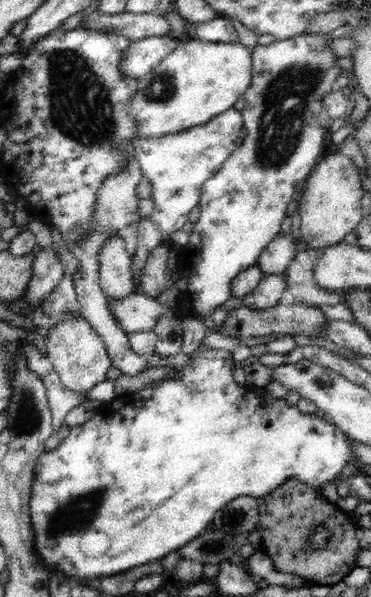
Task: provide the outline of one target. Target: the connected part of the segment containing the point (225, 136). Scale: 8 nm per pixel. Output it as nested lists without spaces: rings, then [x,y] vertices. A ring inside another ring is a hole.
[[[234,107],[225,110],[219,116],[212,118],[204,125],[196,126],[190,130],[184,130],[178,134],[170,134],[166,137],[156,137],[155,141],[133,141],[134,149],[136,149],[136,160],[140,163],[143,177],[152,183],[152,200],[154,200],[154,208],[149,216],[161,230],[164,236],[164,244],[166,238],[176,232],[182,230],[184,224],[188,222],[188,214],[194,206],[198,206],[201,200],[204,184],[213,178],[213,174],[227,162],[227,159],[236,150],[236,140],[241,136],[241,130],[244,128],[242,114]]]

